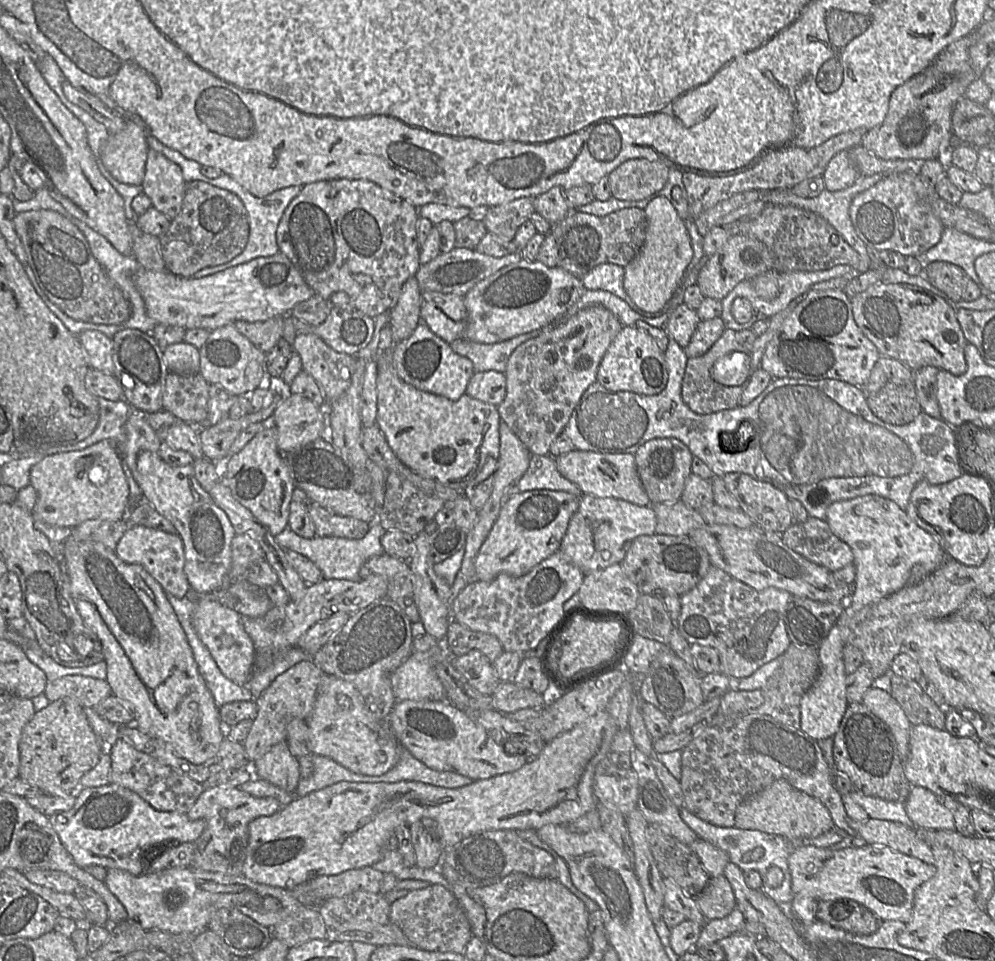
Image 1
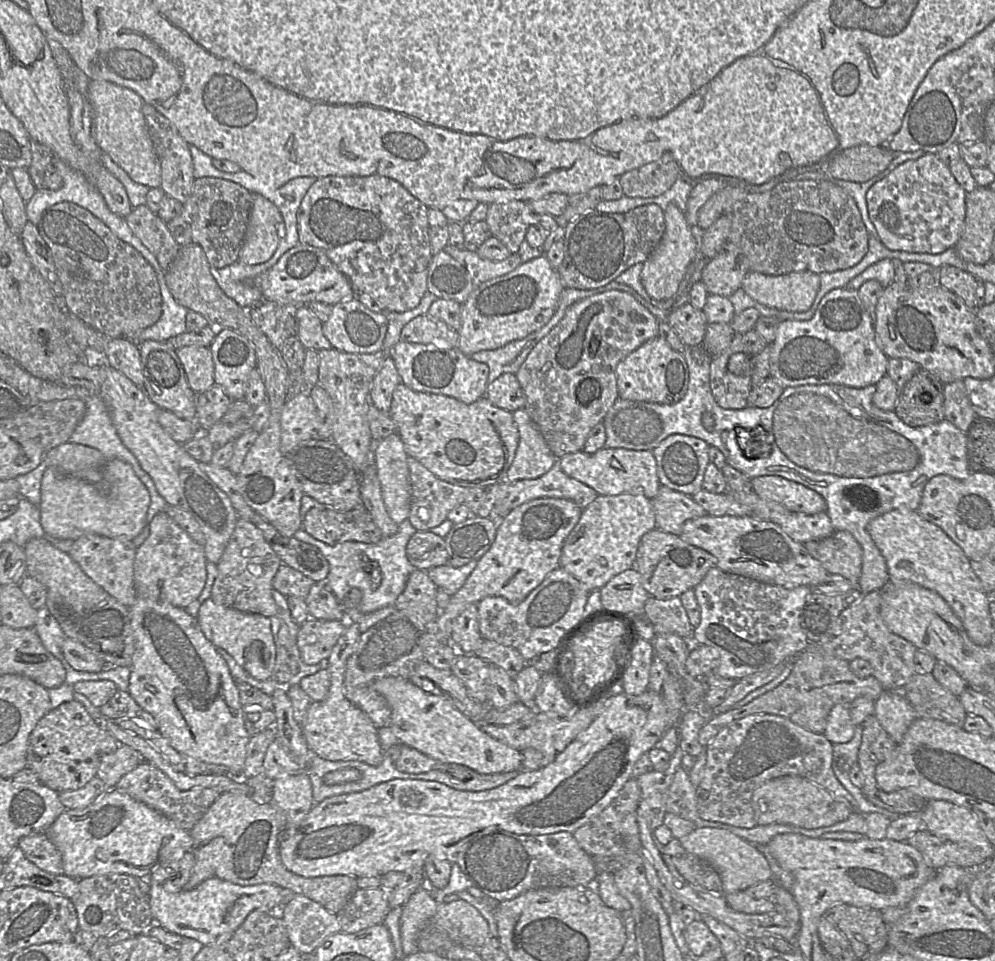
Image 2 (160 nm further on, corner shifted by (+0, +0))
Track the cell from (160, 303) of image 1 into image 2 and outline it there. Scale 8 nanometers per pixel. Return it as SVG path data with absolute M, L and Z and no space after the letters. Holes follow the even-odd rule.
M299 243L286 251L275 265L256 277L263 300L280 304L307 305L321 301L330 305L356 297L348 278L319 248Z

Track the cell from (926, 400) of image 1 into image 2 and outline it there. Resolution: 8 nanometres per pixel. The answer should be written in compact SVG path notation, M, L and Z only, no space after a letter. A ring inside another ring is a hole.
M956 380L944 384L943 394L945 419L966 434L978 416L970 405L963 382Z

